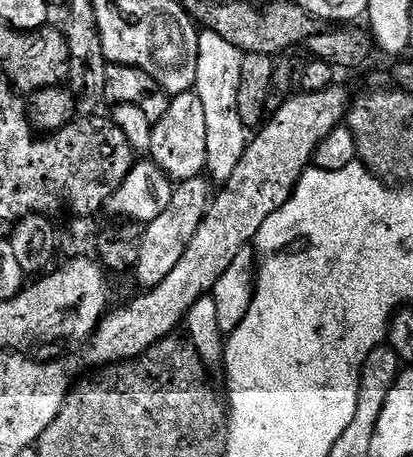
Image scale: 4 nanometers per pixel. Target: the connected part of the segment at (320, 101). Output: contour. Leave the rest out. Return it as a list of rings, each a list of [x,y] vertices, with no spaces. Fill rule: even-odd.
[[[332,85],[324,91],[303,91],[284,99],[282,105],[250,136],[241,161],[237,161],[237,169],[233,169],[233,177],[229,177],[229,181],[214,192],[201,225],[197,225],[197,233],[193,233],[193,241],[185,245],[185,253],[181,253],[181,261],[177,261],[173,273],[169,273],[169,277],[165,277],[161,285],[150,288],[146,293],[139,293],[143,295],[137,296],[132,303],[125,304],[117,311],[108,310],[104,314],[94,335],[86,340],[87,352],[83,355],[85,362],[92,363],[92,368],[102,369],[112,363],[136,359],[155,343],[160,343],[168,335],[176,334],[180,330],[194,303],[214,292],[221,273],[225,273],[225,269],[233,265],[233,257],[248,250],[249,245],[254,244],[261,225],[265,225],[267,218],[277,209],[281,209],[285,201],[291,199],[299,178],[312,166],[317,145],[346,120],[349,94],[347,95],[345,88],[339,86]]]

